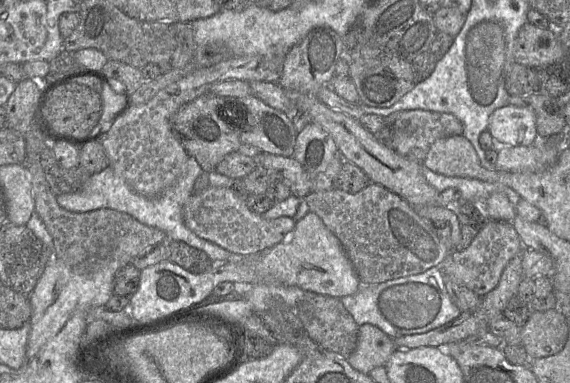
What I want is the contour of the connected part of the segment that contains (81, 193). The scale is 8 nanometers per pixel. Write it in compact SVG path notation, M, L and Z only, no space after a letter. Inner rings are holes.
M188 157L184 172L176 182L157 197L145 197L131 190L128 185L107 166L102 171L89 176L84 185L76 192L56 196L63 209L70 212L89 212L108 208L126 213L139 223L157 228L166 234L167 240L181 241L205 252L212 261L227 261L231 253L220 246L198 237L189 230L183 221L183 206L194 193L194 183L203 173L194 157Z

